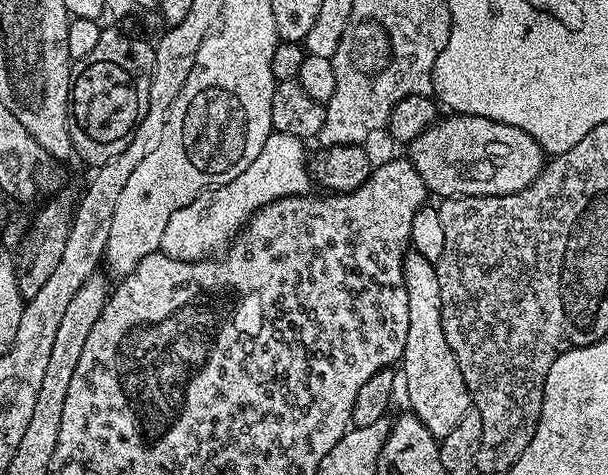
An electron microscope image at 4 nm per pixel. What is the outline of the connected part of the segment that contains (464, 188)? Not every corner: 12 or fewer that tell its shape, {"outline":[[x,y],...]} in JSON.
{"outline":[[464,113],[409,146],[428,194],[513,195],[545,164],[512,125]]}

